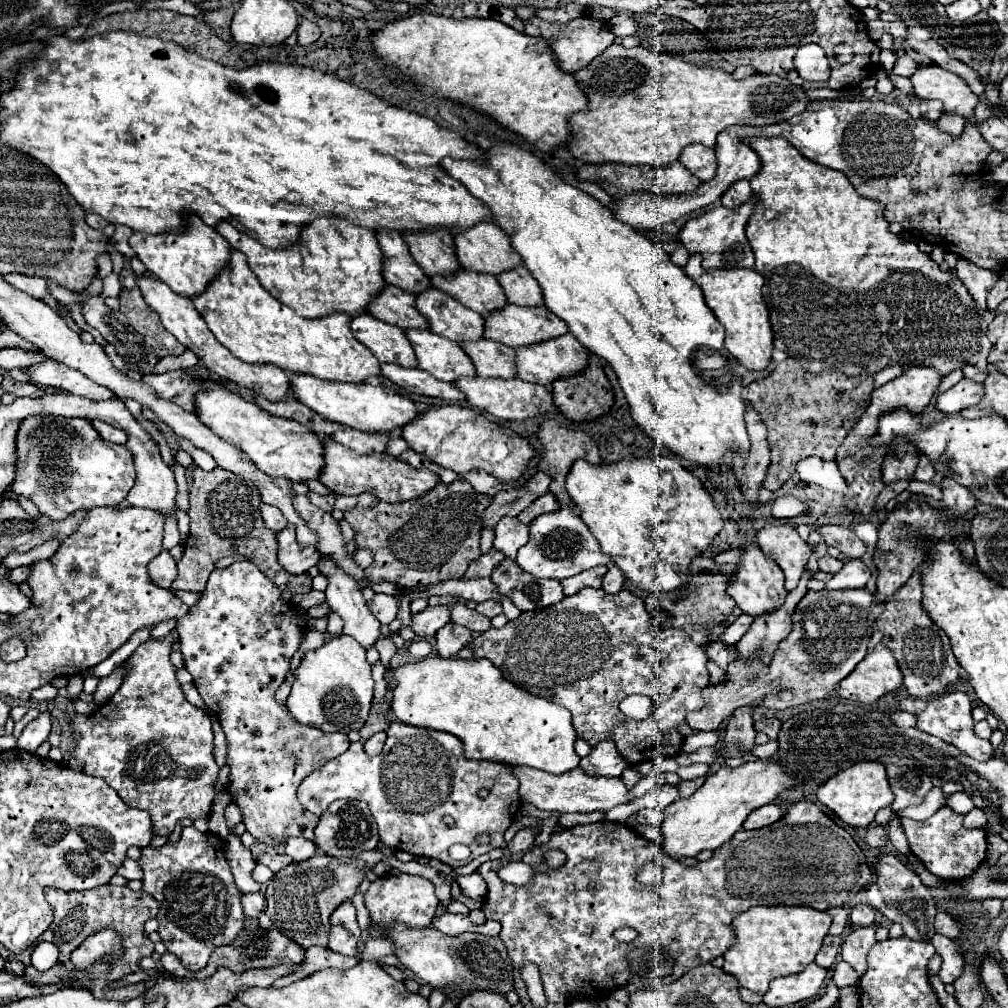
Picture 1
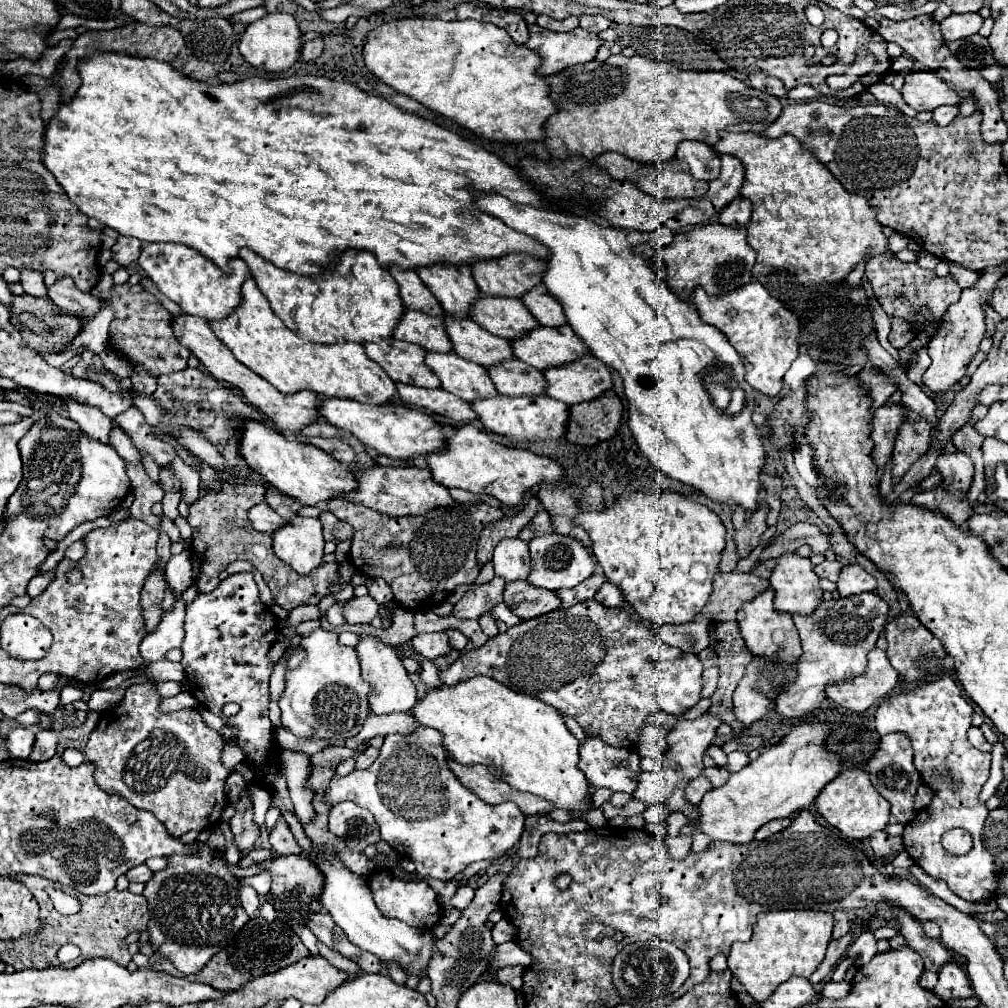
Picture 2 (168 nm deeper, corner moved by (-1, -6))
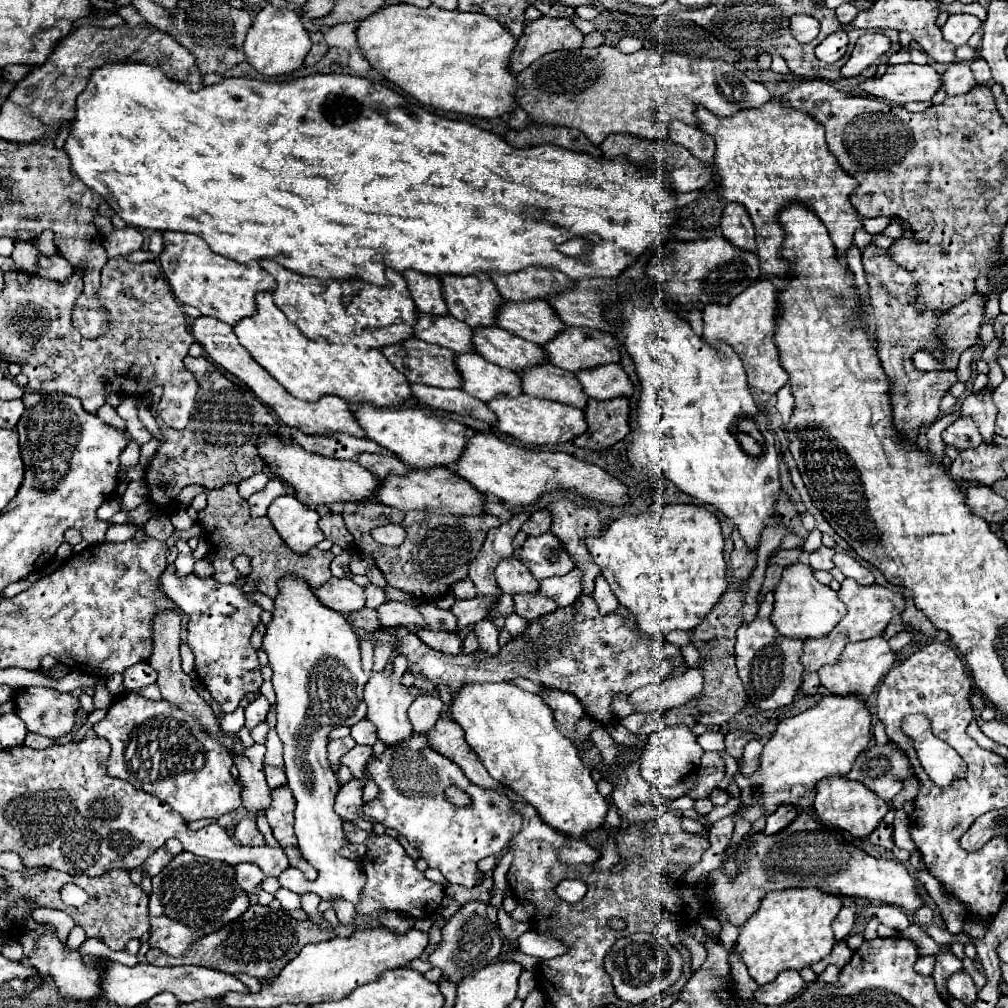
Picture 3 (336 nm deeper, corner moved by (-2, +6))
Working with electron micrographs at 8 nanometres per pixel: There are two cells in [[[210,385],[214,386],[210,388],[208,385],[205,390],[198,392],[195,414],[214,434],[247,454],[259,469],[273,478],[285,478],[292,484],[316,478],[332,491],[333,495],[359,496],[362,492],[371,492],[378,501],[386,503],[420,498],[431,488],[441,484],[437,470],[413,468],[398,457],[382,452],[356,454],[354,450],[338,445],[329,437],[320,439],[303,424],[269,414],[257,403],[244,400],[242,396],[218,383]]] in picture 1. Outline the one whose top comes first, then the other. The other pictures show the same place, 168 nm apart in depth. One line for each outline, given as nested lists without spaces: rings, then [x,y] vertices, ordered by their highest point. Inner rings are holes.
[[[218,383],[206,386],[198,392],[195,401],[200,421],[214,434],[247,454],[252,462],[273,478],[285,478],[291,483],[304,483],[317,479],[325,466],[323,439],[303,424],[269,414],[257,403],[244,400],[242,396],[227,390]]]
[[[329,437],[323,444],[325,466],[317,480],[332,491],[333,495],[359,496],[362,492],[371,492],[378,501],[397,503],[420,498],[431,488],[441,484],[437,470],[413,468],[412,465],[387,453],[356,454],[354,450],[338,445]]]

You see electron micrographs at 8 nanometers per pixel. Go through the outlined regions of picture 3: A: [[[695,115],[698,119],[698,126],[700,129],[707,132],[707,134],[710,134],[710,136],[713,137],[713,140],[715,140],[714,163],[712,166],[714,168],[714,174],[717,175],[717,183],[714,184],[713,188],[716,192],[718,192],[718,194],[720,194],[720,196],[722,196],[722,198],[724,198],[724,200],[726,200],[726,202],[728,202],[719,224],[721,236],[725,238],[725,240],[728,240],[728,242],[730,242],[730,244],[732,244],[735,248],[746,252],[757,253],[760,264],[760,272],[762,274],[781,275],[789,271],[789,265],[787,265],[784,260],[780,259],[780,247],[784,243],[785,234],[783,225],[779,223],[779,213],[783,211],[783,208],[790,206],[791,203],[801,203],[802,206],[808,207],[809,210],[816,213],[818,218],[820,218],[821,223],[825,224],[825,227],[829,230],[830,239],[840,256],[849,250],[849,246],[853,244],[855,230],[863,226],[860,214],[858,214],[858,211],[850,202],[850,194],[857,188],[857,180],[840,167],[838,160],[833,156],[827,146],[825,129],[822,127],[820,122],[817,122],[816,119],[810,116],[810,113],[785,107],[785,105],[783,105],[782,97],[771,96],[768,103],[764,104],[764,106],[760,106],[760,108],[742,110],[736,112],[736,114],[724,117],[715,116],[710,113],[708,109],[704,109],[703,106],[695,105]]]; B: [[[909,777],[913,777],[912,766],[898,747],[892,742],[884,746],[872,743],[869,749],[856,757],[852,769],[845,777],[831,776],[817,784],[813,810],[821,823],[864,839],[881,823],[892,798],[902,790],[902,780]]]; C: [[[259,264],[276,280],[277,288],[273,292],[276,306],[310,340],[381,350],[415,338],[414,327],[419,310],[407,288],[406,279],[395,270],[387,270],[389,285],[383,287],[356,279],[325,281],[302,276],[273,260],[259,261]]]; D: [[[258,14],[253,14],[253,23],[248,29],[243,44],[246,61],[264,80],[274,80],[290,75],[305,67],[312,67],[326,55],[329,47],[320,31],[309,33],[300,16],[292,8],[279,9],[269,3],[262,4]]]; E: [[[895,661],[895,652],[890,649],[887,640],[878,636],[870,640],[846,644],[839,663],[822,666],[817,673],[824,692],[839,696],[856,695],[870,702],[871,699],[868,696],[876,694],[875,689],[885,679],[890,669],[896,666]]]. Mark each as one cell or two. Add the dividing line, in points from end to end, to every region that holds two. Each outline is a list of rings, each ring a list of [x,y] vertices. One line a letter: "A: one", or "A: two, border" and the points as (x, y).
A: two, border (728, 203), (730, 201), (738, 203), (747, 213), (753, 226), (757, 252)
B: two, border (844, 777), (863, 783), (872, 792), (889, 803)
C: one
D: two, border (310, 33), (311, 45), (303, 59), (302, 63), (304, 65)
E: one

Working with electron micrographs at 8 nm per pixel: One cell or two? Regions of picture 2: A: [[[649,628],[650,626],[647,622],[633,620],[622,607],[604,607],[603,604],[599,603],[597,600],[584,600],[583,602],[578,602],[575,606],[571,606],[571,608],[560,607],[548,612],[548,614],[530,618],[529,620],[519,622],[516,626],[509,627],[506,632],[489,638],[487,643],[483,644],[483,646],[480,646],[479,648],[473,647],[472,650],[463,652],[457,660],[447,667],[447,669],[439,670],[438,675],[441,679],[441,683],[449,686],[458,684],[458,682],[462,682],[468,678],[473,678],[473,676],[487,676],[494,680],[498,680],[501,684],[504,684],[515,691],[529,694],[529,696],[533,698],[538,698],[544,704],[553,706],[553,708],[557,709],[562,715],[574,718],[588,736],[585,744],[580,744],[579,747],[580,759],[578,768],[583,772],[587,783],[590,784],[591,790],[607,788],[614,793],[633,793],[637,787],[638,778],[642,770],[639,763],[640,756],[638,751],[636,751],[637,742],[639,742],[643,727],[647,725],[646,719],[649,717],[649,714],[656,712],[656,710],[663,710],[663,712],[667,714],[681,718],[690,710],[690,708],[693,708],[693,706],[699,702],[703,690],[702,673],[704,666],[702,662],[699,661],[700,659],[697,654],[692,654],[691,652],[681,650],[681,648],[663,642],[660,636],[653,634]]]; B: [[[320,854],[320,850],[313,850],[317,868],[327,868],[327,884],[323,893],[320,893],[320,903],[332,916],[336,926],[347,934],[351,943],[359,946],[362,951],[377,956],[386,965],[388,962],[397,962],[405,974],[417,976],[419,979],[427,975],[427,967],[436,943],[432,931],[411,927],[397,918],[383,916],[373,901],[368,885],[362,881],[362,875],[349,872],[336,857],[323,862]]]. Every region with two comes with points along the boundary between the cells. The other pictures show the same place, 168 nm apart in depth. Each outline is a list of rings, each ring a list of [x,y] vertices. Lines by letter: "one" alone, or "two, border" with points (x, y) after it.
A: two, border (588, 737), (596, 735), (610, 745), (625, 747), (635, 751)
B: one

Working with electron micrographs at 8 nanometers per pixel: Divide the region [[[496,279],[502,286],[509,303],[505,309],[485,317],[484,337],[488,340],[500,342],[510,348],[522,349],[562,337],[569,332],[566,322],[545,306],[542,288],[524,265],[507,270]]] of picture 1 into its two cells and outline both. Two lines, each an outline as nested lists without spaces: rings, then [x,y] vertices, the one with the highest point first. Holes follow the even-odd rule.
[[[524,265],[507,270],[496,279],[510,304],[529,307],[545,305],[542,288]]]
[[[508,303],[508,307],[505,309],[498,310],[497,313],[490,313],[489,317],[485,317],[484,337],[514,349],[537,345],[562,337],[568,332],[566,322],[552,313],[545,305],[529,307]]]

